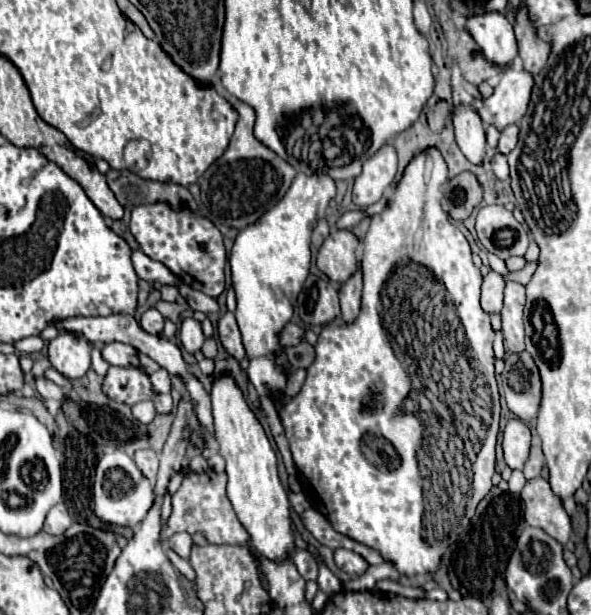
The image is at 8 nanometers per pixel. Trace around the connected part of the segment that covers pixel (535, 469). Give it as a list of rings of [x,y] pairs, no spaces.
[[[535,436],[535,440],[533,440],[533,446],[531,446],[531,456],[529,456],[529,460],[527,460],[525,468],[523,468],[523,472],[525,472],[525,478],[527,478],[527,480],[531,480],[531,478],[537,478],[537,476],[541,474],[541,468],[543,468],[543,464],[545,464],[545,456],[543,456],[543,452],[541,452],[539,438]]]

